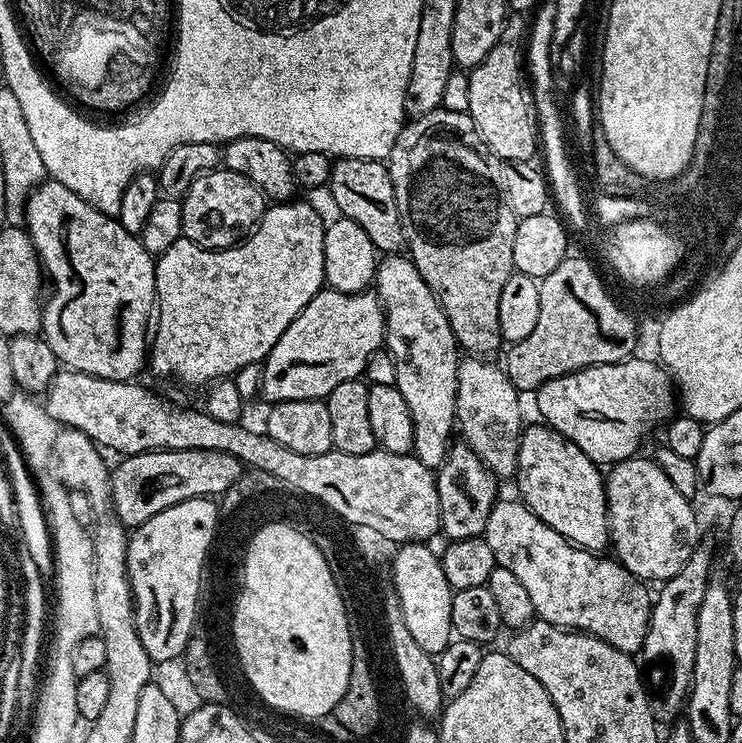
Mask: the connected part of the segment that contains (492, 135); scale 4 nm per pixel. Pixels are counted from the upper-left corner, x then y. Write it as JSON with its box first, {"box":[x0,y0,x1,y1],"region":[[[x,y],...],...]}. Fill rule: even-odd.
{"box":[467,14,538,162],"region":[[[520,14],[509,15],[504,23],[502,34],[498,42],[494,42],[494,50],[482,58],[476,68],[468,72],[470,82],[470,106],[467,114],[478,130],[480,140],[491,150],[492,155],[498,160],[522,160],[525,162],[533,159],[532,155],[538,152],[538,131],[536,123],[535,100],[532,97],[532,86],[526,75],[526,24],[525,17]]]}

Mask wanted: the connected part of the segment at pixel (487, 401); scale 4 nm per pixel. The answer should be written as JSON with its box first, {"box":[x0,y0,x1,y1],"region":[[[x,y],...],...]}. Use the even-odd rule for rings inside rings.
{"box":[456,355,526,478],"region":[[[469,355],[461,359],[458,366],[458,394],[456,395],[456,423],[468,443],[482,458],[497,478],[515,477],[518,466],[518,446],[520,433],[526,427],[526,419],[520,413],[521,393],[510,382],[507,372],[499,363],[491,364],[488,358]]]}

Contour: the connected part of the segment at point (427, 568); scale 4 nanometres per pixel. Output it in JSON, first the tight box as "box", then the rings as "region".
{"box":[392,542,454,654],"region":[[[424,542],[414,544],[401,544],[395,550],[396,557],[392,560],[392,584],[395,596],[400,599],[402,618],[406,618],[406,627],[410,629],[411,636],[422,646],[422,650],[438,654],[454,638],[452,623],[450,622],[450,602],[454,589],[446,578],[446,574],[440,565],[440,556],[428,549],[429,545]]]}

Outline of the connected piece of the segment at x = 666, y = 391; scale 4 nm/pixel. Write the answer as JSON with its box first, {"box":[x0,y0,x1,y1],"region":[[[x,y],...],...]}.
{"box":[534,359,678,466],"region":[[[636,359],[619,360],[617,364],[595,364],[546,382],[534,393],[539,419],[549,428],[558,430],[558,434],[570,438],[570,442],[574,442],[574,446],[578,446],[578,450],[582,450],[582,454],[597,466],[611,466],[637,455],[639,448],[636,447],[643,442],[644,435],[660,423],[661,427],[673,415],[672,407],[677,407],[678,396],[674,391],[674,381],[663,363],[655,359]]]}

